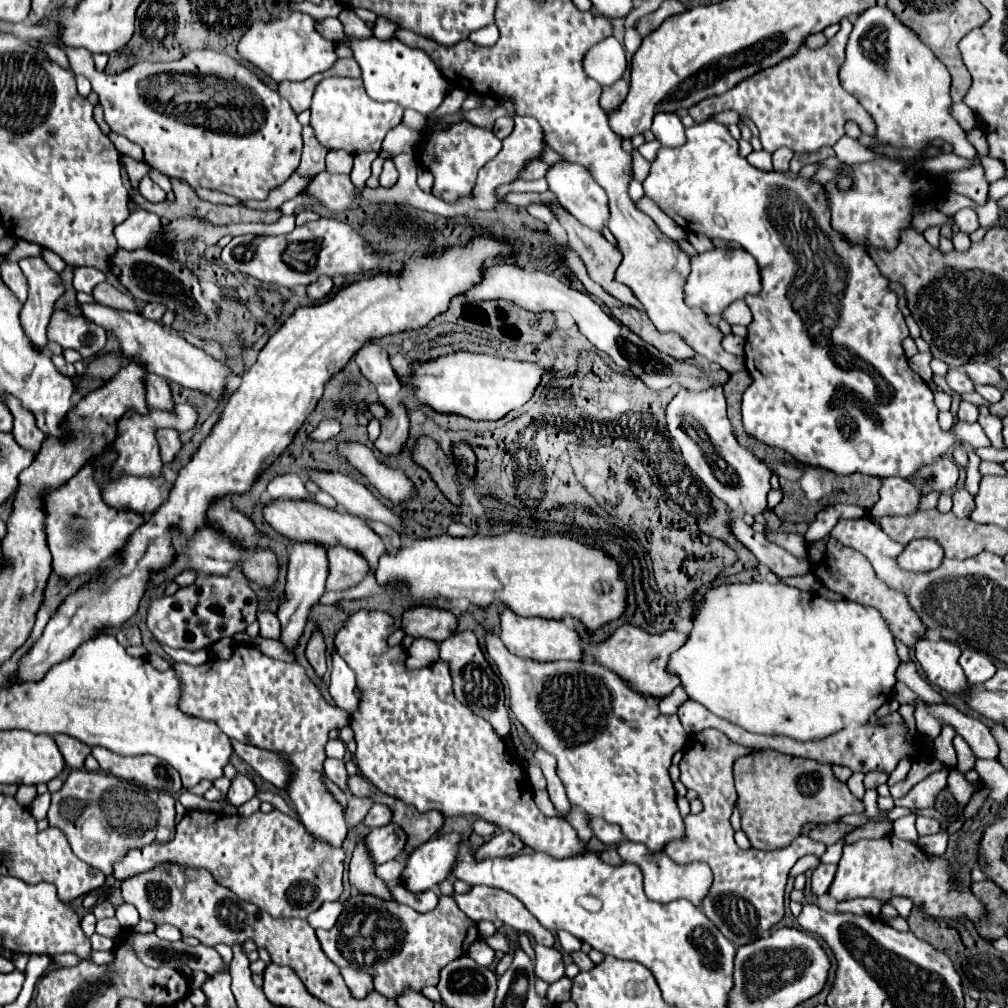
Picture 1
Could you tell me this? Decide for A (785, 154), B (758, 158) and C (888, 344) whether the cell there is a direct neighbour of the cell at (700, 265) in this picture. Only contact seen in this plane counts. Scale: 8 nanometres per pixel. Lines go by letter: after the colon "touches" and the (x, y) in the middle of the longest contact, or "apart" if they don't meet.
A: apart
B: apart
C: touches (759, 272)

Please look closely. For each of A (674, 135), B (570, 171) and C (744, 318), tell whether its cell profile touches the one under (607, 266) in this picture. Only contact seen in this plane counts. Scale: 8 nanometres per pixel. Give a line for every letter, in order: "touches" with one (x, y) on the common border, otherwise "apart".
A: apart
B: touches (577, 218)
C: apart

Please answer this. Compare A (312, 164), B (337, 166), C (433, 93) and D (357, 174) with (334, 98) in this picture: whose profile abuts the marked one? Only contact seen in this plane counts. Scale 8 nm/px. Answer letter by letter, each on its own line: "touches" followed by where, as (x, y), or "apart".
A: touches (317, 138)
B: touches (342, 149)
C: touches (379, 101)
D: touches (366, 152)

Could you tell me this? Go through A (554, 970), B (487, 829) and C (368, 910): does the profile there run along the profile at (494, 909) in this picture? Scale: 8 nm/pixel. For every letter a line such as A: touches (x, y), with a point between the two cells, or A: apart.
A: touches (544, 945)
B: apart
C: touches (466, 915)

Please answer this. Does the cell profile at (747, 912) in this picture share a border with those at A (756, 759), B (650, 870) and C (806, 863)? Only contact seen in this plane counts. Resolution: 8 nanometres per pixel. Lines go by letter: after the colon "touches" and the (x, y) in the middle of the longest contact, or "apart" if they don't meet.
A: touches (733, 774)
B: touches (689, 862)
C: touches (802, 857)

